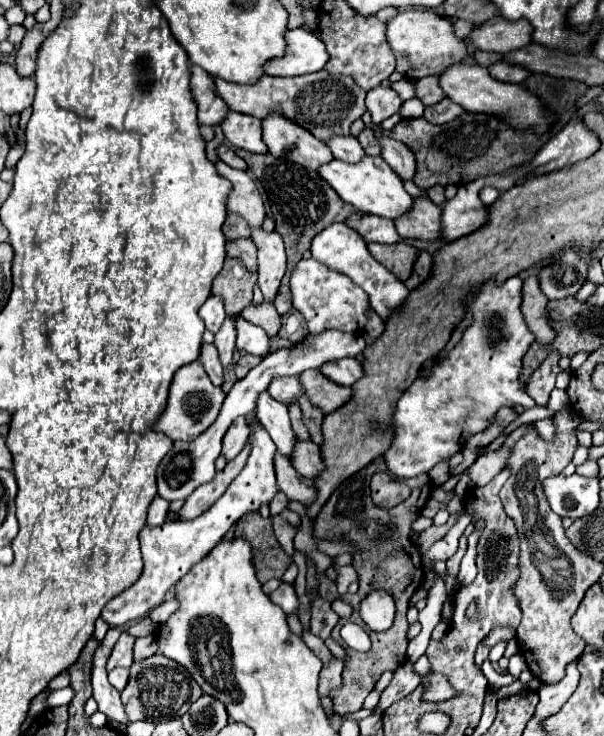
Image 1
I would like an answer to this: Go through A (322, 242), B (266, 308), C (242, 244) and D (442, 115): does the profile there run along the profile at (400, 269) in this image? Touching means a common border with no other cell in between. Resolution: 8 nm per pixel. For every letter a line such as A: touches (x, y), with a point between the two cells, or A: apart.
A: touches (381, 264)
B: apart
C: apart
D: apart

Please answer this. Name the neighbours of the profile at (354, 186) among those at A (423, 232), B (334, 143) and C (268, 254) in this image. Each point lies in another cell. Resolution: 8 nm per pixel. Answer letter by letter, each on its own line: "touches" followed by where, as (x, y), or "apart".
A: touches (406, 211)
B: touches (348, 161)
C: apart

